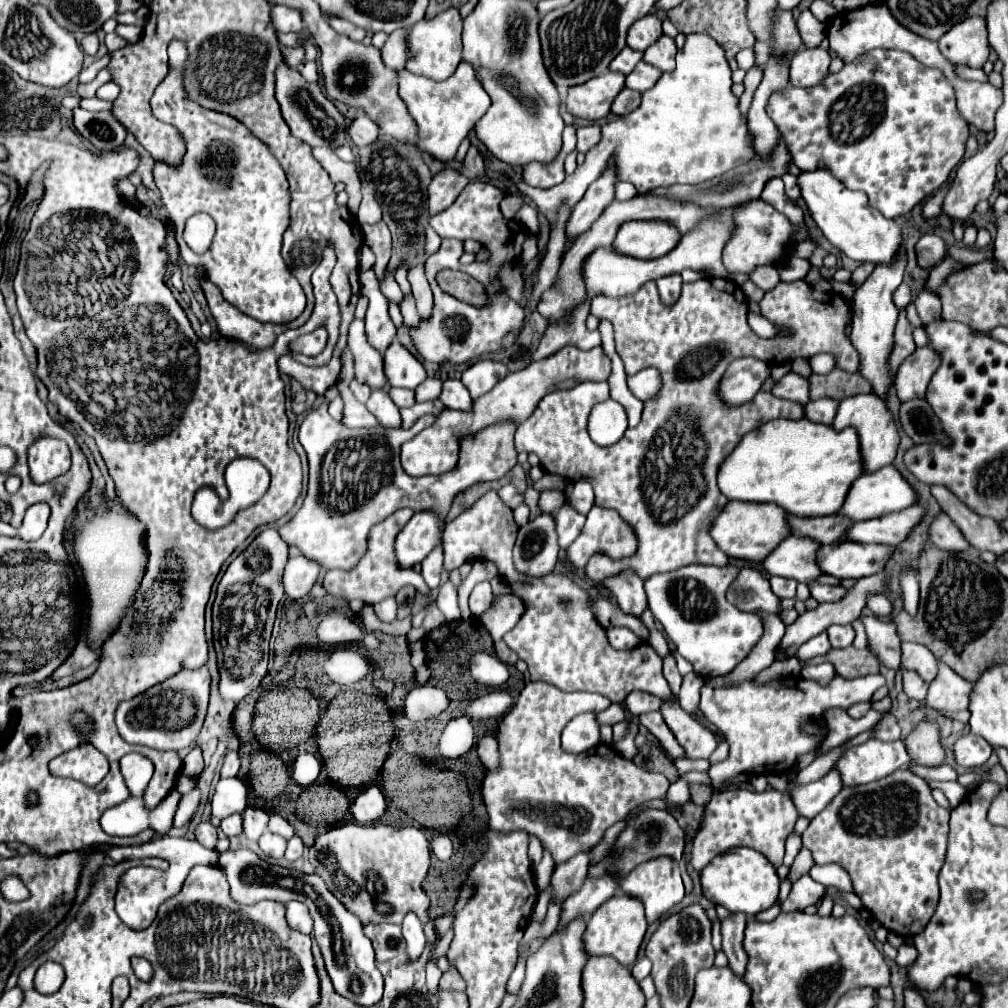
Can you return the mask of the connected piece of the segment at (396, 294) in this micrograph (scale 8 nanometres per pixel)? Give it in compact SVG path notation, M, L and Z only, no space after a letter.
M386 274L384 282L380 282L380 290L382 290L382 294L384 294L390 302L394 302L394 304L398 304L398 306L402 304L404 294L402 294L402 290L400 290L400 286L398 286L398 282L394 280L392 274Z

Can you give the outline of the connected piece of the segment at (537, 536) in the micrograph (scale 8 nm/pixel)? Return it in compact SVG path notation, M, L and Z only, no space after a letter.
M540 514L518 530L514 566L526 576L546 576L558 560L558 536L550 514Z

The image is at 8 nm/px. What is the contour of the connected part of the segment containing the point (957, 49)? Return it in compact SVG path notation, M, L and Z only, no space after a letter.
M970 16L968 20L954 24L938 40L938 46L948 62L982 68L982 64L988 60L986 20L980 16Z

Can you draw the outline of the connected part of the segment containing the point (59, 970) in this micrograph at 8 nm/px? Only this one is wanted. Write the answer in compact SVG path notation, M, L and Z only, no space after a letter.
M47 961L43 963L35 974L34 987L44 995L57 992L65 979L63 967L55 962Z

